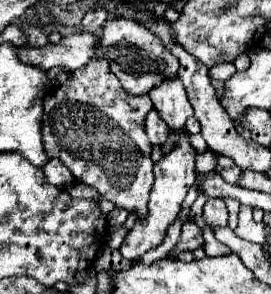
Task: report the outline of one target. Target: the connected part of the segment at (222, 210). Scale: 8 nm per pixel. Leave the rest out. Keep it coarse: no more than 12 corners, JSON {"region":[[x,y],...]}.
{"region":[[219,198],[203,206],[207,226],[227,226],[227,206]]}

